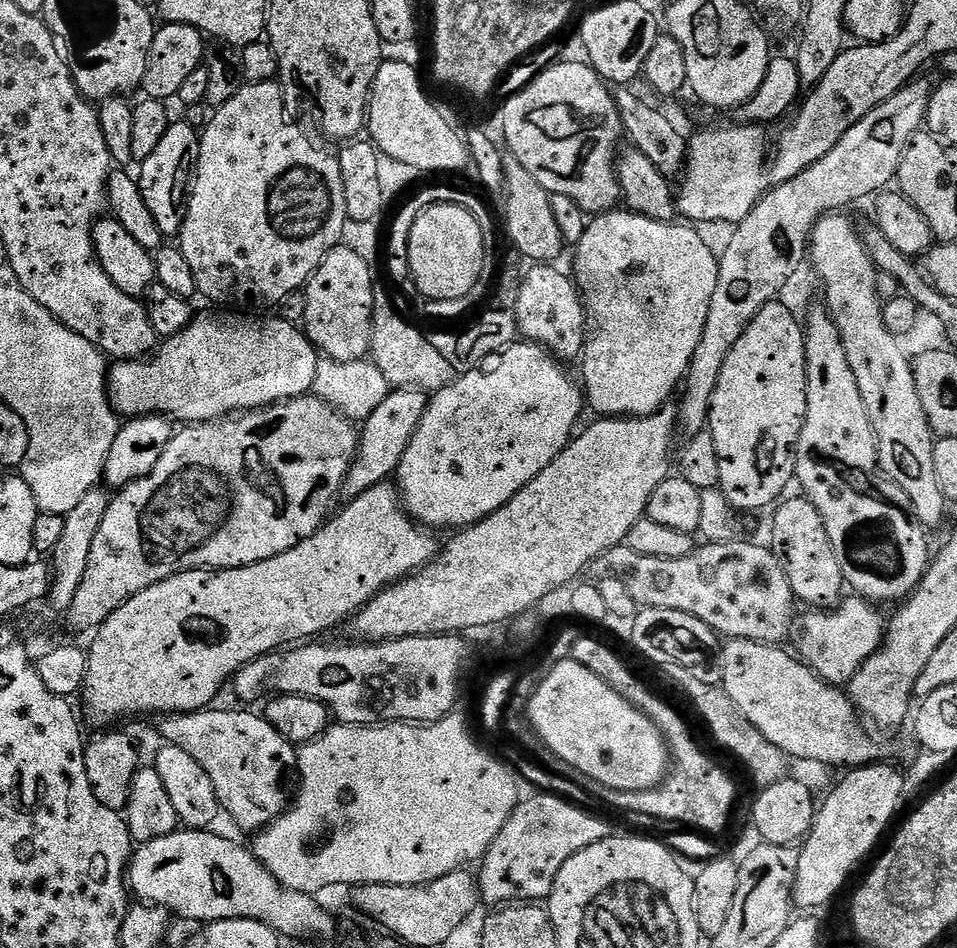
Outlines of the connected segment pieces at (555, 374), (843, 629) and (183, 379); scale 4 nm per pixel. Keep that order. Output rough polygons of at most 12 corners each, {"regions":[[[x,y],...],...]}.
{"regions":[[[517,342],[431,393],[394,480],[432,530],[493,516],[577,431]],[[855,594],[805,611],[799,659],[847,685],[880,649],[886,616]],[[197,315],[121,360],[124,418],[185,425],[313,391],[316,347],[279,318]]]}

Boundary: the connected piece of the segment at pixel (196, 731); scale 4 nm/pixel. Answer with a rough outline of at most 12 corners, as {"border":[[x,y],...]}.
{"border":[[263,715],[163,717],[221,809],[255,834],[288,807],[297,749]]}

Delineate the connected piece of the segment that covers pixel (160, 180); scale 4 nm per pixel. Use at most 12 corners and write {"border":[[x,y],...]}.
{"border":[[169,123],[139,165],[142,198],[158,230],[184,225],[200,132]]}

